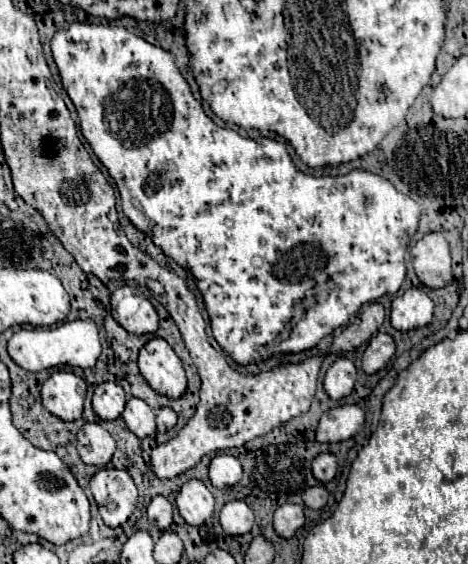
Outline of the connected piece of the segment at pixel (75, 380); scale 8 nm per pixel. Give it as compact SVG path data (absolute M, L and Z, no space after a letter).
M55 371L41 389L43 407L63 421L77 421L83 413L85 395L79 393L79 385L85 381L71 371Z

